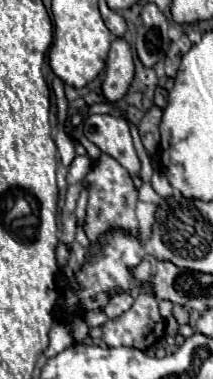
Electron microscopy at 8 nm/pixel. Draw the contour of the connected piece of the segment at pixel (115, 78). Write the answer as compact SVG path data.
M115 38L111 42L109 58L107 58L107 72L103 80L103 96L107 102L117 102L125 96L127 88L133 80L133 56L131 48L123 38Z

